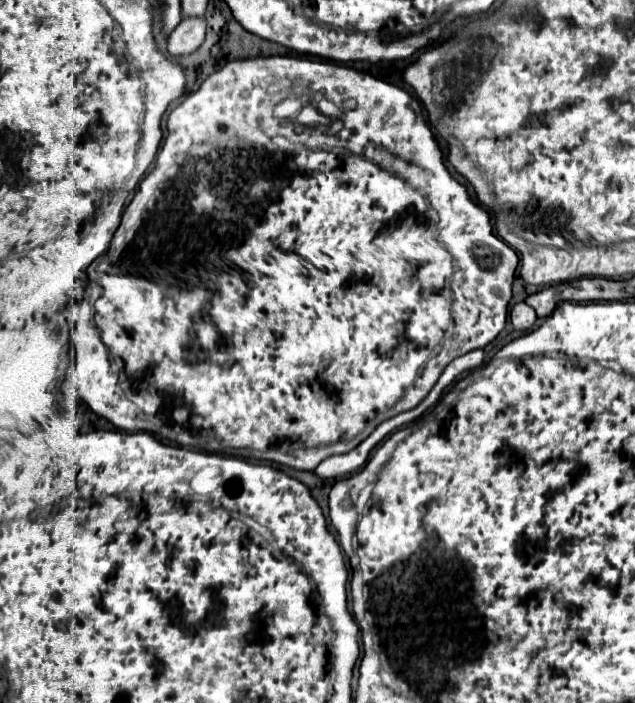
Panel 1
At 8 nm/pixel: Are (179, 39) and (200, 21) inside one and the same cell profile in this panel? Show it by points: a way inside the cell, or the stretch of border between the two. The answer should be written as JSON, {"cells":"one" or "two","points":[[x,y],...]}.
{"cells":"one","points":[[180,32]]}

